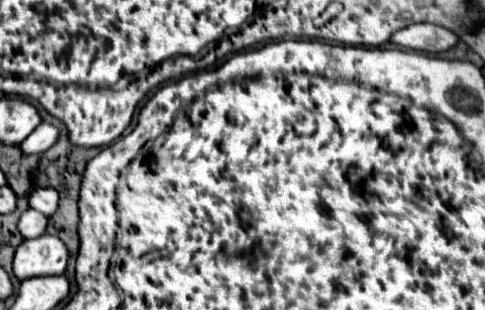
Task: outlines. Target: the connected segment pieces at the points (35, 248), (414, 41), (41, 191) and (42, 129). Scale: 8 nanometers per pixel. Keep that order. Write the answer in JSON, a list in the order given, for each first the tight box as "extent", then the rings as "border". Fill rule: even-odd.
[{"extent":[14,234,70,280],"border":[[[44,234],[38,238],[30,238],[16,248],[14,274],[20,280],[32,278],[32,276],[64,274],[68,266],[68,258],[70,258],[70,252],[58,236]]]},{"extent":[392,24,460,54],"border":[[[434,24],[408,26],[406,30],[398,30],[392,36],[392,42],[398,46],[406,46],[406,48],[412,48],[418,52],[430,52],[430,54],[446,52],[458,40],[460,40],[458,34],[454,34],[452,30],[446,30],[442,26],[434,26]]]},{"extent":[30,188,60,216],"border":[[[36,188],[32,194],[30,194],[30,206],[34,210],[40,210],[48,216],[52,216],[58,208],[58,200],[60,200],[60,194],[56,188]]]},{"extent":[20,122,60,154],"border":[[[42,122],[22,144],[20,148],[24,150],[24,154],[42,154],[46,150],[50,150],[54,146],[54,142],[58,140],[60,130],[52,124]]]}]

